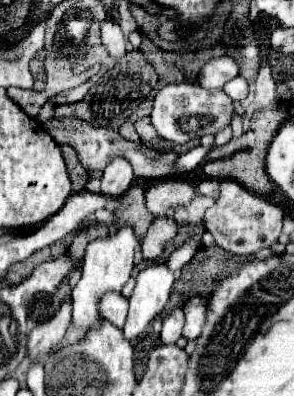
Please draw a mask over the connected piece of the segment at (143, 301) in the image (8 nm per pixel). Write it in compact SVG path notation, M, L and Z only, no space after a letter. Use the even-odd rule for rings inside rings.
M151 264L139 272L135 290L129 298L129 316L123 328L127 340L135 340L139 332L143 332L155 316L163 310L169 300L171 286L173 286L173 272L167 264Z

